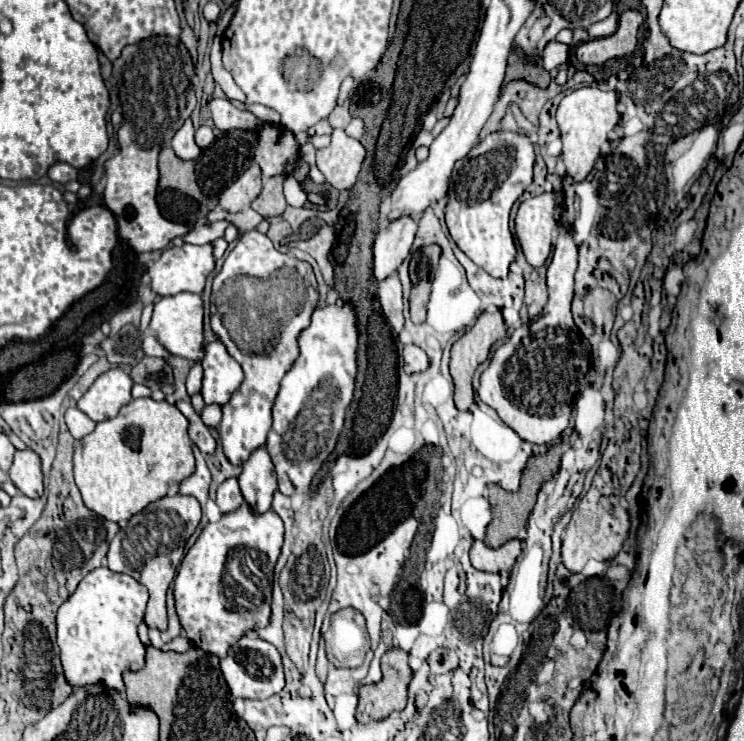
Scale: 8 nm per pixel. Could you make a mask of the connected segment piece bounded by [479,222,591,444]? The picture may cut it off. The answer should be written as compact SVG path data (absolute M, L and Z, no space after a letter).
M561 222L561 232L547 268L549 302L541 314L517 328L495 352L489 368L481 374L479 398L489 404L499 418L531 444L551 444L567 428L573 402L579 396L581 378L591 370L591 346L575 326L571 316L573 274L577 270L577 250L573 230Z

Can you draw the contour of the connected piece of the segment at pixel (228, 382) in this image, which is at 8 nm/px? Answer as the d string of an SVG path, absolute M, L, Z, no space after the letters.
M213 340L205 348L203 358L203 400L205 404L225 406L243 382L243 370L227 352L221 340Z

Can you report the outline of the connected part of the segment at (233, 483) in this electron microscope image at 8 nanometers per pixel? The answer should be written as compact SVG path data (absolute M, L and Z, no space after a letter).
M235 478L225 480L219 488L217 488L217 498L215 498L221 514L229 514L233 510L237 510L243 504L243 496L239 490L239 484Z

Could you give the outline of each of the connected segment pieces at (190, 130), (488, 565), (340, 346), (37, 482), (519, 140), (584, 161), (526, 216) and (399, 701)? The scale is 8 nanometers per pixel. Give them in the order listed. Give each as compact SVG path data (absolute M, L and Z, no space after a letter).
M187 118L185 124L175 132L171 144L181 160L195 160L201 154L199 146L195 144L195 126L191 118Z
M509 540L501 548L489 548L483 542L475 542L471 548L471 564L483 572L509 574L523 550L521 544L521 540Z
M351 302L315 308L311 322L297 336L299 358L283 376L273 400L273 426L267 452L277 472L279 492L285 496L307 494L311 480L335 450L343 430L345 412L353 400L357 376L359 330Z
M33 450L15 452L15 460L9 470L9 478L25 496L29 496L29 498L43 496L41 458Z
M509 130L487 134L465 158L455 164L445 222L455 244L493 278L507 278L509 264L515 260L515 242L509 230L509 212L515 200L533 182L535 148L529 136Z
M579 88L567 94L559 108L557 108L557 124L561 130L561 140L563 140L563 162L567 166L567 174L575 180L581 182L589 176L589 172L595 166L595 160L599 158L603 142L607 142L609 132L619 124L621 116L617 112L617 94L615 92L603 92L599 88Z
M541 194L529 200L523 200L515 218L517 238L521 242L523 254L531 266L543 266L551 254L553 236L557 232L557 222L553 210L557 196Z
M391 648L381 658L383 680L371 686L361 686L357 720L371 722L387 718L395 710L403 710L407 704L407 688L411 682L411 668L407 664L407 652Z

